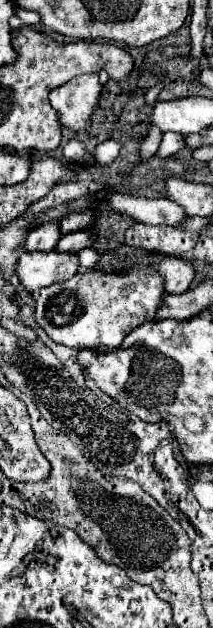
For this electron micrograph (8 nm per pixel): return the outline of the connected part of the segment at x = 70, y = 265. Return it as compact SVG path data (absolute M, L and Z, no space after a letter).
M22 253L16 265L16 275L22 287L30 293L62 283L78 271L78 257L66 253Z

